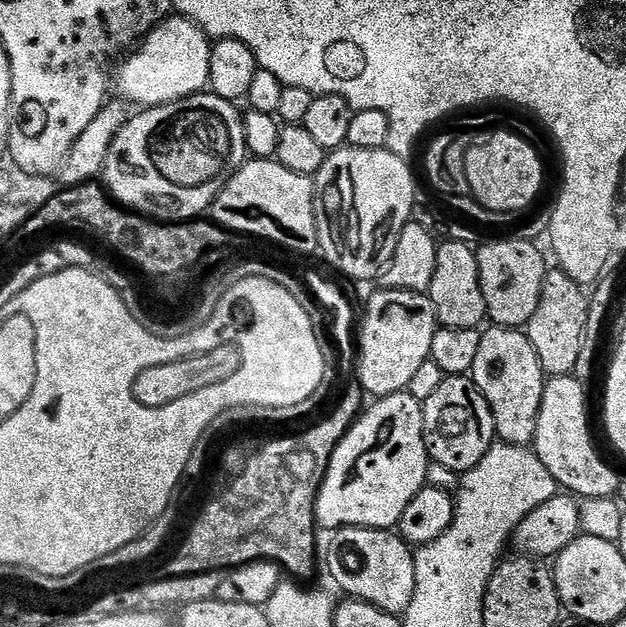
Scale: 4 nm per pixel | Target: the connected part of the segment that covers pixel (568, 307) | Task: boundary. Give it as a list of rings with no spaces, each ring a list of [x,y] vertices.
[[[548,270],[544,274],[544,285],[538,308],[528,320],[526,335],[545,377],[570,376],[576,371],[578,354],[582,350],[582,338],[586,330],[586,314],[589,297],[581,285],[559,270]]]

